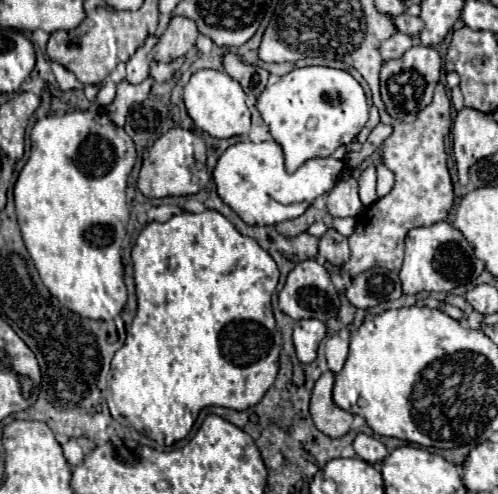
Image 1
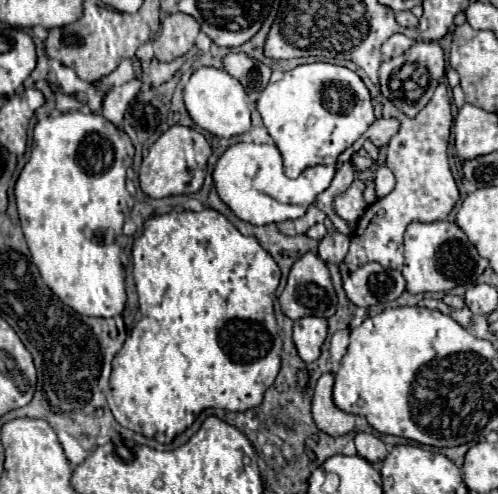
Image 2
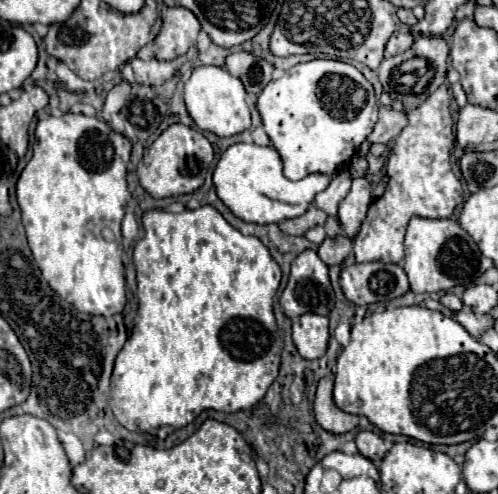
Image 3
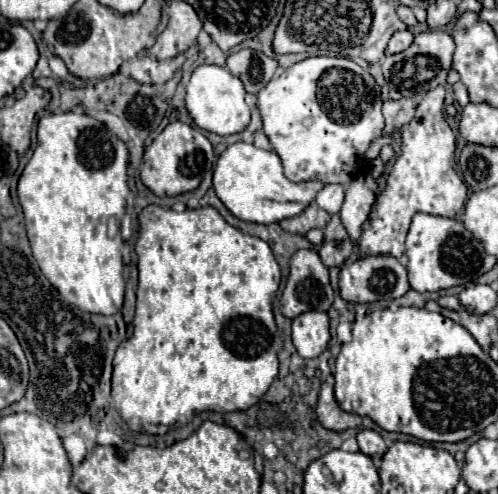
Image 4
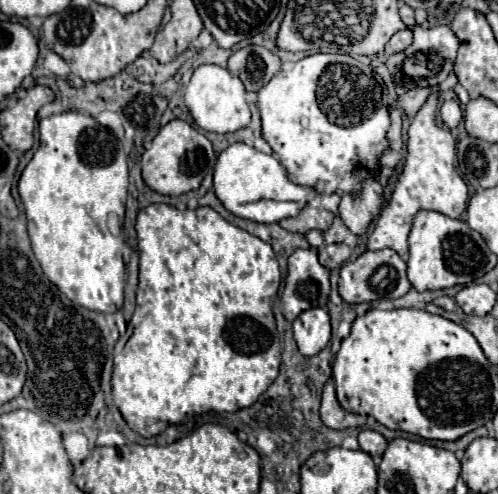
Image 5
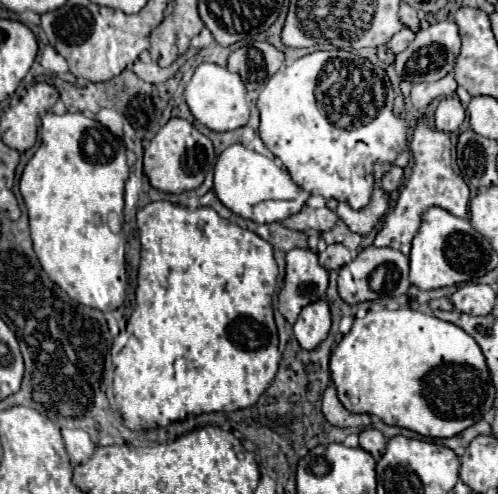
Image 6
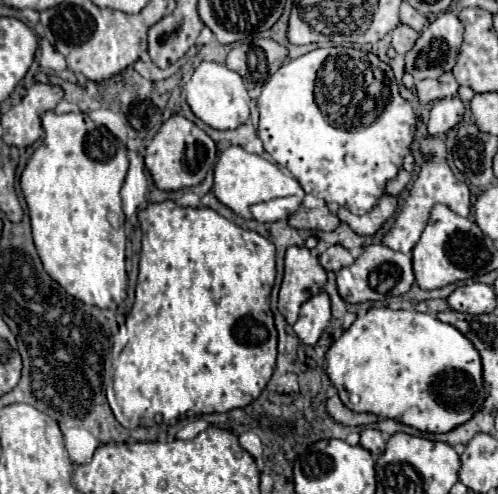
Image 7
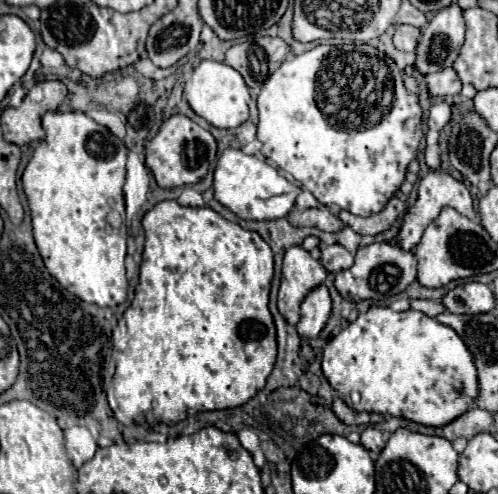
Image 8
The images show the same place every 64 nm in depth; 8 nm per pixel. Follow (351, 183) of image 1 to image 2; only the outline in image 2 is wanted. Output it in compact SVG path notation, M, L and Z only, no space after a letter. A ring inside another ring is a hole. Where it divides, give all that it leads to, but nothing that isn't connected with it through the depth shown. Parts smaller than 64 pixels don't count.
M356 178L344 194L334 198L334 212L340 218L344 218L350 226L354 226L362 218L362 214L366 210L366 202L362 198L362 190L364 190L364 182Z

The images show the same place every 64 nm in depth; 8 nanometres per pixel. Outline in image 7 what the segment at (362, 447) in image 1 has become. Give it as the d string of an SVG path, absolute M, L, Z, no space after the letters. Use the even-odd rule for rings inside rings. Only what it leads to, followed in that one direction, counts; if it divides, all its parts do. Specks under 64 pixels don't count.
M364 428L364 430L360 432L360 446L364 446L366 450L370 450L372 458L378 460L380 454L384 452L384 448L386 448L386 438L384 438L384 434L382 434L380 430L376 430L376 428Z

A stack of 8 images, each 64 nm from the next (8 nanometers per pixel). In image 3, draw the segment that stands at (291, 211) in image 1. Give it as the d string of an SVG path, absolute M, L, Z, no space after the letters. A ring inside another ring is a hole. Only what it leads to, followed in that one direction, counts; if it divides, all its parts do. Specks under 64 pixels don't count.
M234 144L218 160L213 172L213 186L220 200L244 222L272 224L288 218L302 216L318 192L330 184L330 176L312 174L298 182L288 180L282 174L282 160L274 146Z

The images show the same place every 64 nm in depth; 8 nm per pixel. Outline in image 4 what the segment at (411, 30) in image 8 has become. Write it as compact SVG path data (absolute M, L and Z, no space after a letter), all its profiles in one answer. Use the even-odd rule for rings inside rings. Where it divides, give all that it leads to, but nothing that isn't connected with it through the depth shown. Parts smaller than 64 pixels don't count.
M410 30L396 32L396 34L390 38L390 42L388 42L386 56L388 56L388 54L396 54L396 52L402 52L402 50L406 50L406 48L412 44L412 40L414 40L414 36L412 36L412 32L410 32Z

